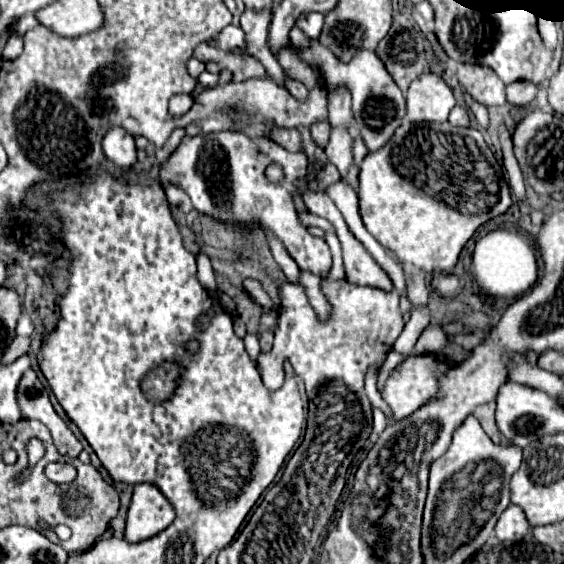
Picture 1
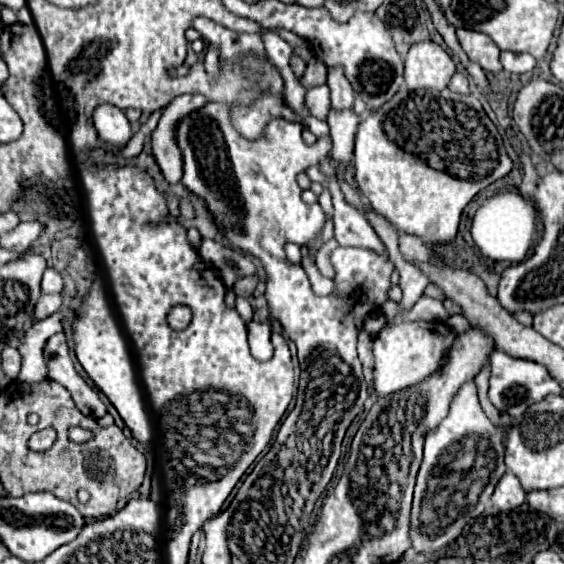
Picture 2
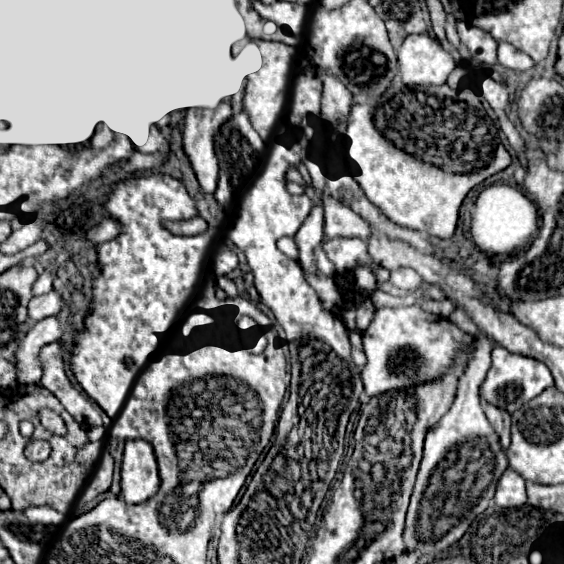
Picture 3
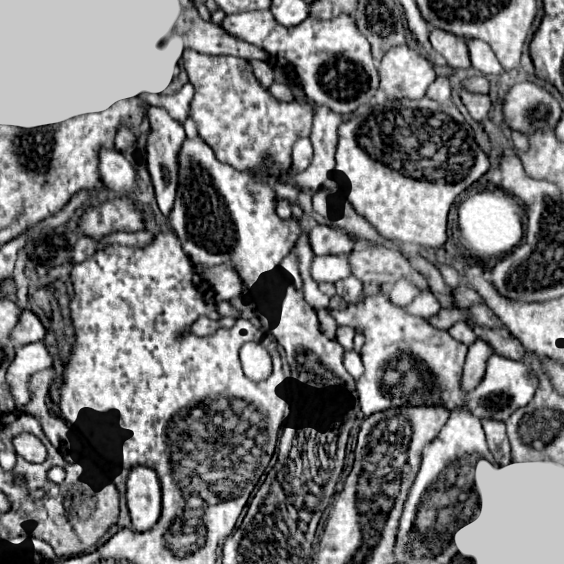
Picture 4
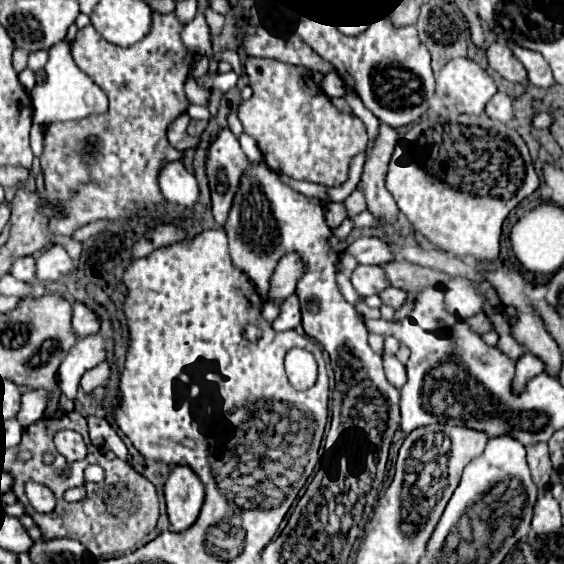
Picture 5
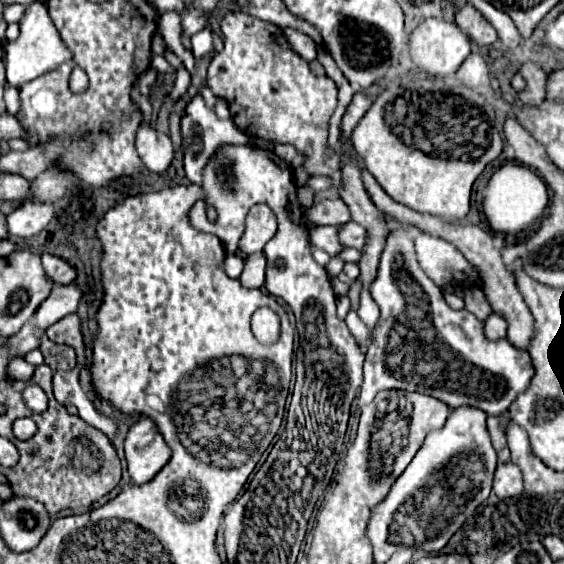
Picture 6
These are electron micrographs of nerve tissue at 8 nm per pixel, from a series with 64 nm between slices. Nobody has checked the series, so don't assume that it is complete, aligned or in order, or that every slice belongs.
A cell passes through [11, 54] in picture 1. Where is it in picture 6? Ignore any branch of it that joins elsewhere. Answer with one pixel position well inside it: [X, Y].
[39, 49]

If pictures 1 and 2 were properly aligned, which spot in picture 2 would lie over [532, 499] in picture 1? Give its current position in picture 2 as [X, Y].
[527, 467]

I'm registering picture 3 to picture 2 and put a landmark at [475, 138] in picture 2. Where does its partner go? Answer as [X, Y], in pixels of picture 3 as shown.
[470, 134]

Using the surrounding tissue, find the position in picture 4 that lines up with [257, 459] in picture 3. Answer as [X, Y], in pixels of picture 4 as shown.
[255, 480]

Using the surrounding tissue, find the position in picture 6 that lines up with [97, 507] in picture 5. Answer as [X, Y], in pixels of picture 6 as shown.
[58, 462]

